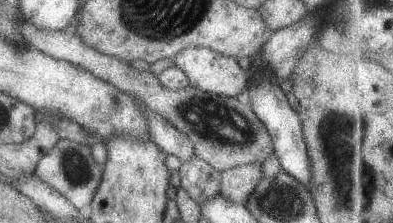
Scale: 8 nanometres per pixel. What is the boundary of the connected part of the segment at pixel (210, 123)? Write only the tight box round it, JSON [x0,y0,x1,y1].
[19,19,273,172]

